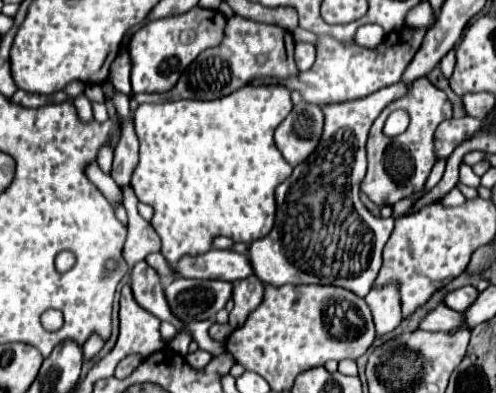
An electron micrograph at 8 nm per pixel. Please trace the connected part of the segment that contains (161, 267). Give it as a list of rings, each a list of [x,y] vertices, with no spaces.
[[[156,252],[156,254],[150,254],[148,258],[146,258],[146,262],[160,274],[160,276],[170,276],[170,278],[176,278],[176,270],[166,262],[166,258],[160,254],[160,252]]]

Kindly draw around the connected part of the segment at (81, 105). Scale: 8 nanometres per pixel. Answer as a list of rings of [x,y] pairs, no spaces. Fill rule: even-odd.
[[[82,94],[74,98],[74,106],[76,106],[76,110],[78,110],[78,118],[80,118],[84,124],[94,120],[94,116],[92,116],[92,104],[86,102],[86,98],[82,98]]]

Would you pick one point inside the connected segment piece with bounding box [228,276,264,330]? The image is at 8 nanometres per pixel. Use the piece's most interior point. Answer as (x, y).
(248, 294)

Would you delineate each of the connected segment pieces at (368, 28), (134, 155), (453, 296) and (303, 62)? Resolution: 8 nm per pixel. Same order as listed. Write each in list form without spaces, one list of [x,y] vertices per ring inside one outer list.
[[[366,24],[366,26],[358,28],[356,42],[358,44],[364,44],[366,42],[366,48],[376,48],[378,42],[384,40],[384,36],[386,36],[386,32],[378,24]]]
[[[124,118],[120,122],[120,138],[114,148],[114,164],[110,176],[118,186],[130,184],[130,174],[138,164],[138,136],[134,132],[132,118]]]
[[[462,286],[462,288],[454,290],[454,292],[450,292],[450,294],[446,296],[444,304],[450,306],[450,308],[454,308],[454,310],[458,310],[458,312],[466,312],[466,310],[476,302],[478,294],[480,294],[480,292],[478,292],[474,286]]]
[[[296,42],[296,50],[294,50],[294,58],[298,64],[298,70],[310,70],[310,66],[314,64],[316,58],[316,48],[312,44],[306,42]]]

